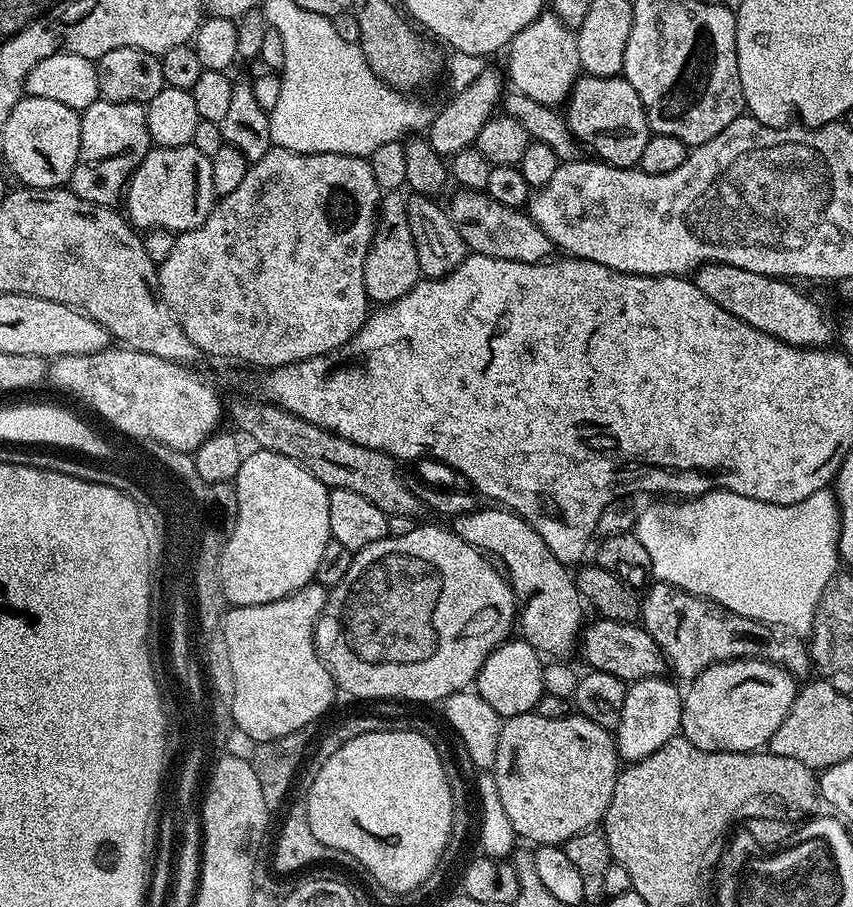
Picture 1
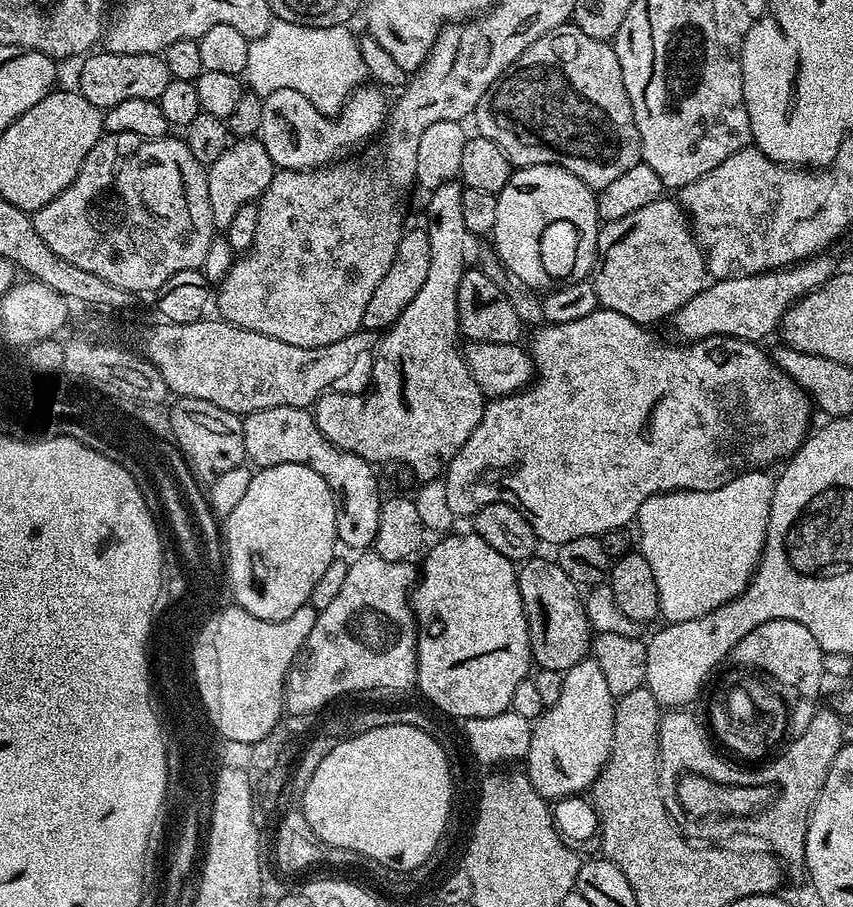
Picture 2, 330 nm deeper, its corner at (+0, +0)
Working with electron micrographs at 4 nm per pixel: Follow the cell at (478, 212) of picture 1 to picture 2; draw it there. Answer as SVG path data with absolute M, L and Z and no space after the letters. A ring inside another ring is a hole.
M661 198L650 202L650 206L642 206L642 210L634 210L634 214L626 214L626 218L614 218L613 220L601 223L600 233L596 239L596 263L593 264L590 273L590 281L593 290L596 291L596 303L599 307L609 308L618 314L622 314L626 318L630 318L635 324L652 326L655 320L664 320L667 316L669 319L683 304L690 302L690 298L694 298L706 287L706 265L700 251L700 246L696 243L696 239L692 235L685 215L682 213L677 201L675 199L668 199L669 198Z

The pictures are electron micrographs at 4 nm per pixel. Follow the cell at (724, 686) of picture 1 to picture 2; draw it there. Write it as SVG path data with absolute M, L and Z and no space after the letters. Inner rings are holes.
M772 619L762 626L755 627L730 653L735 663L739 663L740 656L744 656L745 669L762 670L772 676L777 685L794 688L808 700L814 699L820 692L824 680L824 655L825 651L818 646L814 634L810 634L806 626L795 624L792 619Z

